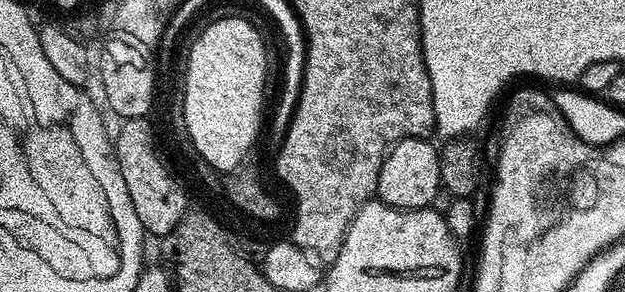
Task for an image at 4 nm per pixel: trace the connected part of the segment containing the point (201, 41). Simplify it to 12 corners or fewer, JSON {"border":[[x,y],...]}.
{"border":[[207,22],[188,56],[183,123],[228,172],[256,145],[267,46]]}

